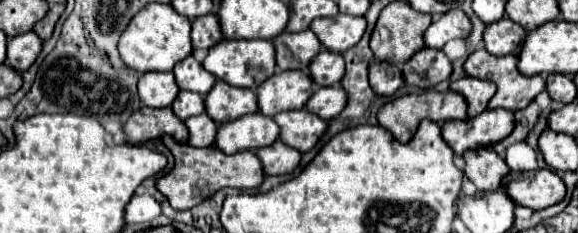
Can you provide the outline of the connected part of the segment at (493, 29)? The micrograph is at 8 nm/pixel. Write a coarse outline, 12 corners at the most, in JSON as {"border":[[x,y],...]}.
{"border":[[509,17],[489,23],[485,49],[497,57],[517,53],[525,29]]}

